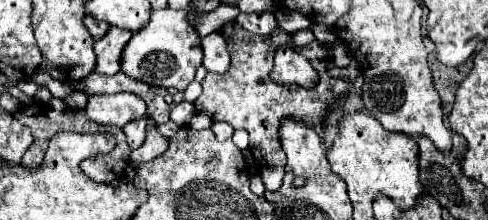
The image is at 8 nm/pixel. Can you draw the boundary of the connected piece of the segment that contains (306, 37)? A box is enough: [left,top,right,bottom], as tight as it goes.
[291,29,316,48]

